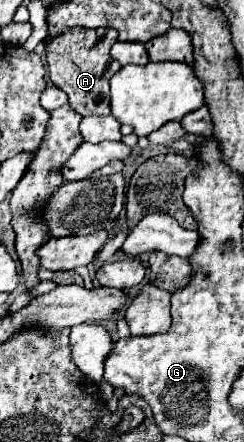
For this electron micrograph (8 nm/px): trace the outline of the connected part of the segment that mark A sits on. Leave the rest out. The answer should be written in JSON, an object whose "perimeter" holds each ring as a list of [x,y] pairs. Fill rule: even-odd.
{"perimeter":[[[73,27],[47,41],[45,57],[49,63],[51,81],[69,95],[69,105],[83,117],[87,115],[109,115],[109,79],[121,65],[109,55],[119,33],[111,27],[83,29]]]}

